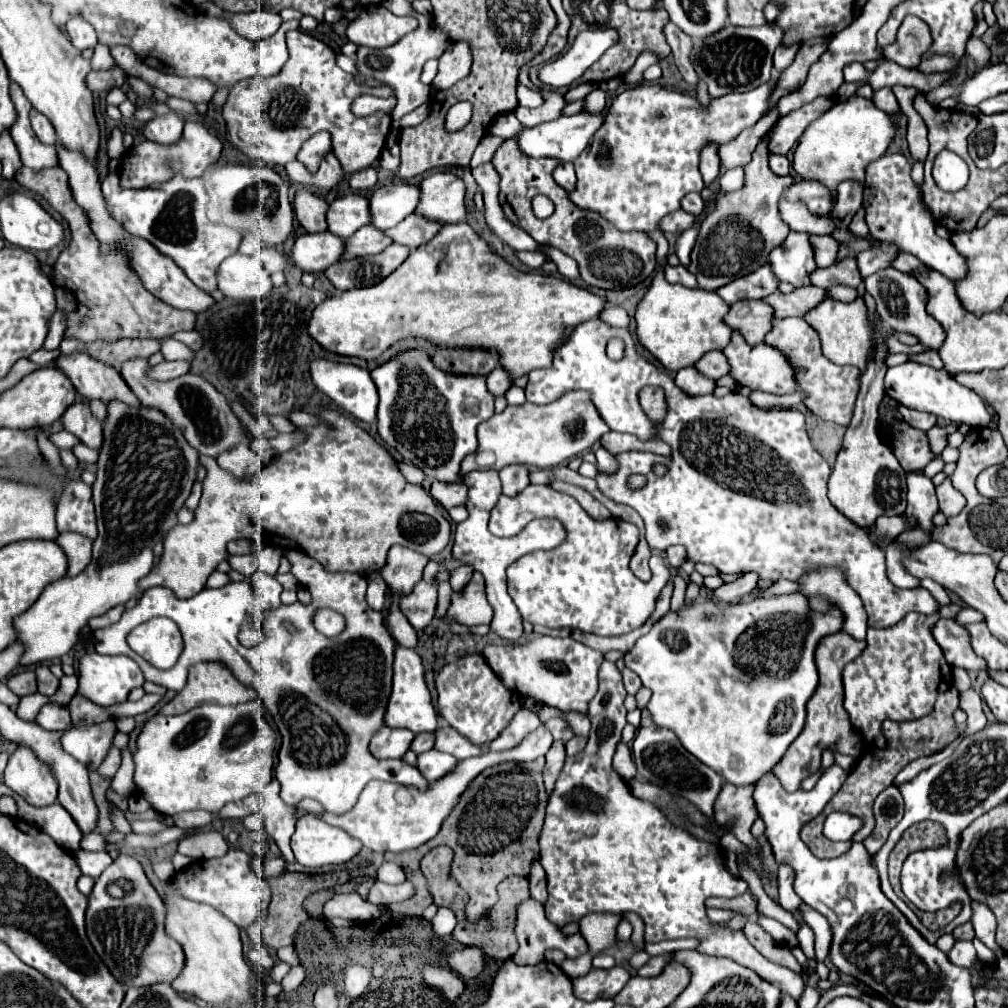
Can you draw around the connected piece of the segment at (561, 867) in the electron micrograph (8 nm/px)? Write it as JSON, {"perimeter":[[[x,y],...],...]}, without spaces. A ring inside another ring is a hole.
{"perimeter":[[[604,661],[600,667],[600,689],[596,697],[590,701],[588,717],[592,721],[590,737],[584,747],[574,757],[566,757],[566,765],[556,781],[556,787],[550,795],[546,807],[546,819],[540,833],[540,863],[546,871],[548,879],[548,901],[544,905],[548,919],[562,927],[566,923],[578,921],[588,913],[612,913],[624,917],[626,913],[636,913],[646,927],[646,941],[664,941],[664,939],[698,939],[698,951],[704,955],[724,955],[734,959],[736,963],[756,971],[764,981],[776,983],[782,993],[792,999],[800,999],[804,993],[802,975],[780,967],[766,957],[762,957],[746,939],[742,931],[732,931],[730,927],[710,925],[706,915],[704,901],[708,897],[732,897],[734,893],[746,891],[746,881],[732,877],[726,867],[726,855],[722,845],[716,843],[700,843],[700,839],[692,839],[688,831],[680,831],[672,827],[668,819],[648,801],[636,799],[626,781],[614,771],[612,755],[622,737],[622,729],[626,725],[626,707],[624,707],[626,689],[622,685],[622,675],[614,663]]]}

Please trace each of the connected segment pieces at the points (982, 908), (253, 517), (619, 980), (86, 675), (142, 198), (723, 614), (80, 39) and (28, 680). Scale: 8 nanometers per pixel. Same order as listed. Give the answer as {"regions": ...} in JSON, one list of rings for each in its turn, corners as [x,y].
{"regions":[[[[974,901],[974,915],[972,915],[972,927],[976,931],[976,937],[994,951],[996,959],[1000,957],[1000,947],[996,943],[996,917],[994,913],[984,905]]],[[[318,407],[316,417],[322,419],[322,423],[302,429],[306,433],[304,443],[278,455],[274,463],[262,467],[260,475],[250,481],[238,481],[234,475],[224,471],[216,459],[200,455],[200,465],[206,467],[206,479],[196,517],[188,525],[176,525],[164,537],[164,555],[160,563],[152,567],[148,577],[140,581],[140,587],[168,587],[180,599],[200,593],[206,587],[206,579],[216,571],[218,563],[228,557],[226,545],[230,541],[236,515],[280,537],[284,547],[302,549],[328,571],[356,571],[368,575],[370,571],[384,567],[392,545],[402,545],[428,557],[440,553],[450,541],[450,523],[442,515],[436,501],[422,489],[422,485],[408,483],[390,453],[342,411]]],[[[622,967],[592,969],[588,975],[574,979],[574,993],[578,999],[594,1001],[600,997],[614,997],[630,979],[630,973]]],[[[90,653],[84,655],[80,659],[80,673],[78,673],[78,691],[88,697],[92,703],[108,707],[108,705],[116,705],[116,703],[124,703],[128,699],[128,693],[134,687],[142,687],[144,685],[144,673],[140,671],[138,663],[130,657],[124,655],[116,655],[116,657],[106,657],[106,655],[98,655],[98,653]]],[[[108,173],[106,179],[102,181],[102,193],[106,195],[106,203],[110,213],[116,217],[116,221],[120,221],[124,225],[126,231],[130,231],[132,235],[144,237],[148,239],[162,255],[174,259],[174,263],[186,273],[186,277],[200,289],[204,291],[214,291],[216,289],[216,269],[218,265],[238,252],[238,245],[245,238],[245,233],[238,233],[232,227],[224,227],[224,225],[214,225],[208,221],[206,217],[206,203],[208,203],[208,195],[204,191],[202,179],[184,179],[180,175],[176,175],[172,181],[158,185],[158,187],[148,187],[148,189],[124,189],[120,187],[120,179],[116,173]]],[[[800,593],[776,595],[776,597],[756,597],[752,601],[742,601],[736,605],[718,605],[712,599],[702,599],[702,603],[692,601],[690,605],[684,605],[680,611],[668,611],[660,621],[656,621],[652,625],[648,635],[644,635],[636,641],[634,649],[624,657],[624,661],[626,661],[626,667],[632,669],[642,679],[642,685],[652,689],[652,699],[648,703],[648,709],[654,717],[656,725],[674,731],[676,737],[680,739],[680,743],[696,759],[700,759],[704,765],[708,765],[718,775],[722,775],[724,781],[734,783],[734,785],[752,785],[766,771],[774,769],[774,765],[784,757],[784,753],[788,751],[792,741],[800,735],[800,731],[804,727],[804,711],[806,711],[808,697],[810,697],[810,693],[814,693],[816,683],[818,683],[818,671],[814,665],[814,649],[824,635],[840,631],[842,625],[844,625],[844,615],[840,615],[840,607],[828,607],[828,611],[824,611],[824,613],[812,611],[808,607],[808,597],[800,595]]],[[[80,15],[72,17],[68,23],[66,23],[66,33],[70,37],[70,41],[74,43],[74,47],[78,47],[80,51],[82,49],[88,49],[88,47],[94,47],[98,43],[96,39],[96,31],[90,23],[86,23],[84,19],[80,19]]],[[[22,669],[22,671],[16,671],[14,675],[10,675],[8,677],[8,689],[12,693],[16,693],[18,697],[36,693],[36,675],[34,675],[34,671],[32,669]]]]}

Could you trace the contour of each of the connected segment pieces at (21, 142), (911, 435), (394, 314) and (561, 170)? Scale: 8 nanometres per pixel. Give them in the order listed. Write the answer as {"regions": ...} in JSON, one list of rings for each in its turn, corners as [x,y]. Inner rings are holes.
{"regions":[[[[14,81],[10,83],[10,97],[12,97],[12,103],[14,103],[16,113],[18,113],[16,123],[10,127],[10,135],[12,135],[18,151],[20,151],[22,163],[26,167],[32,167],[32,169],[58,165],[54,145],[42,145],[36,139],[36,133],[32,131],[30,121],[28,121],[28,113],[32,111],[32,105],[30,105],[30,101],[24,97],[22,89]]],[[[884,407],[880,421],[884,419],[890,419],[890,449],[904,471],[922,471],[932,459],[940,457],[932,455],[926,431],[908,425],[898,411]]],[[[468,223],[445,224],[438,235],[426,243],[426,251],[408,255],[408,259],[386,279],[372,287],[350,289],[336,293],[320,303],[308,323],[308,333],[328,351],[338,355],[376,359],[400,337],[422,337],[438,343],[440,347],[486,347],[500,353],[500,365],[516,379],[532,369],[550,367],[552,355],[564,339],[572,333],[576,323],[596,319],[606,309],[608,299],[596,295],[570,281],[522,273],[508,265],[502,257],[494,255],[486,241],[480,239]]],[[[572,163],[558,165],[556,171],[554,171],[554,181],[556,181],[566,193],[572,193],[574,187],[576,187],[576,175],[574,175]]]]}

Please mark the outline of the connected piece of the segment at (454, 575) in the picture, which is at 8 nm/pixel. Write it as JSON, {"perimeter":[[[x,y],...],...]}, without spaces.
{"perimeter":[[[462,565],[462,567],[450,569],[448,573],[450,573],[450,585],[452,585],[452,589],[454,589],[454,591],[460,591],[460,589],[464,589],[464,583],[470,581],[470,577],[472,577],[472,567]]]}

